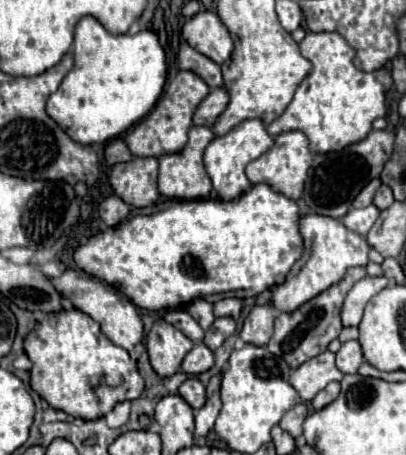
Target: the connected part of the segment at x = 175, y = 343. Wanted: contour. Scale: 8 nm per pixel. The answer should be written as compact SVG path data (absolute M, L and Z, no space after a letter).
M158 319L146 337L146 347L154 371L160 377L170 377L180 369L182 359L194 343L182 331L174 329L174 325Z

